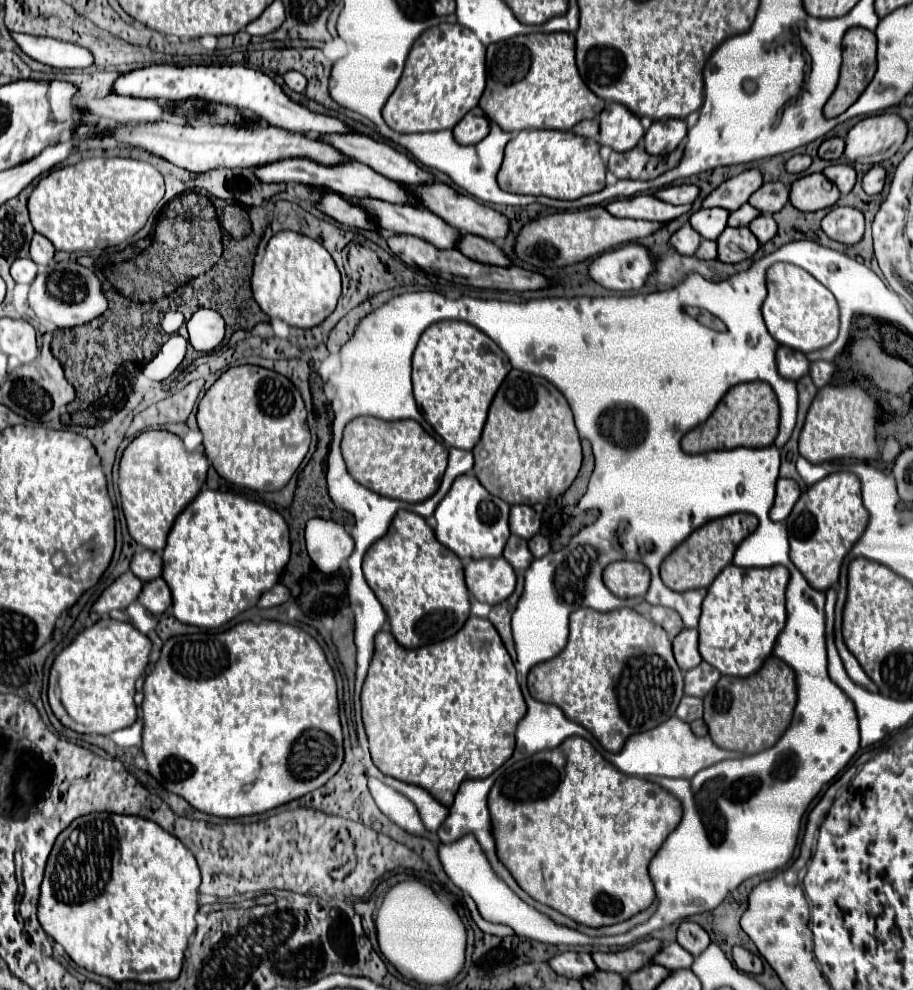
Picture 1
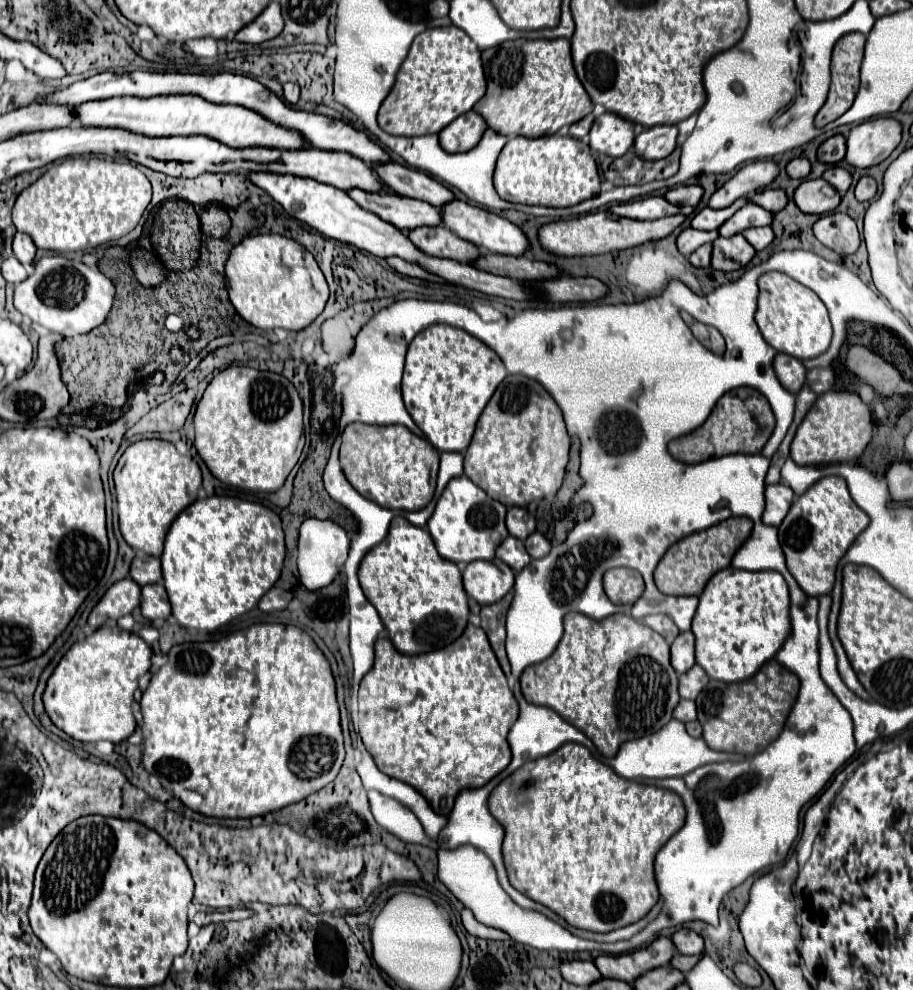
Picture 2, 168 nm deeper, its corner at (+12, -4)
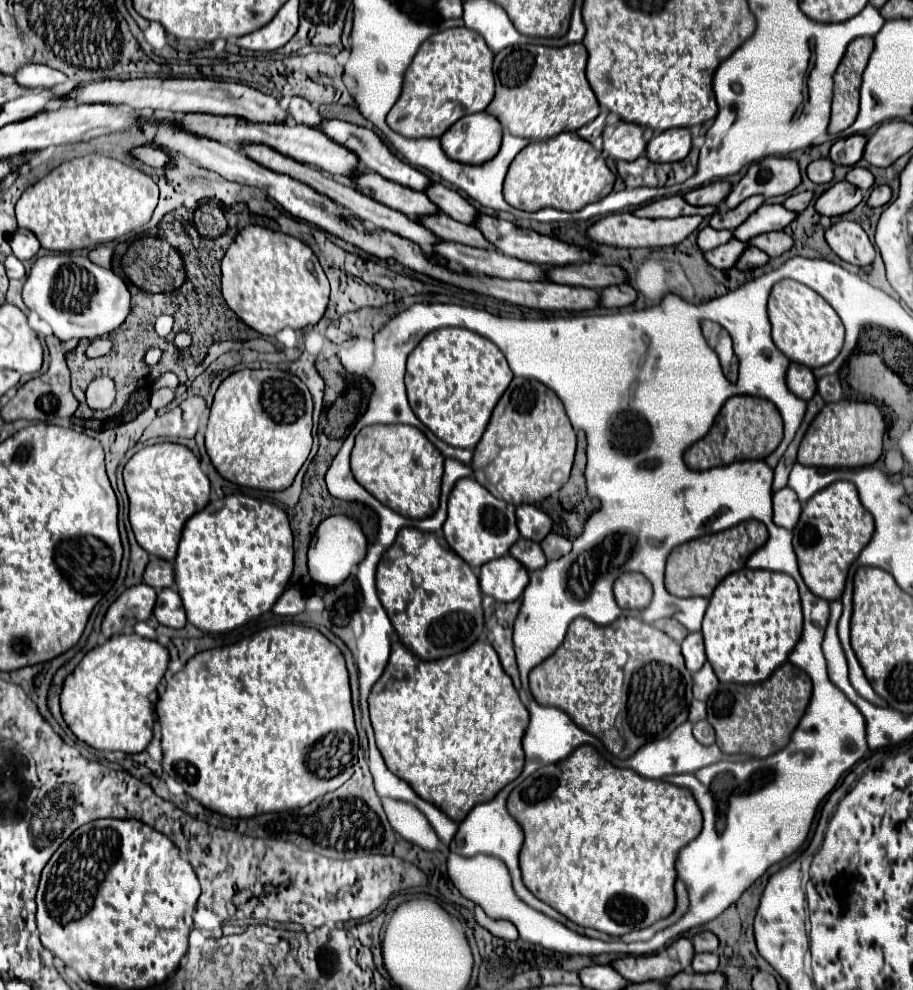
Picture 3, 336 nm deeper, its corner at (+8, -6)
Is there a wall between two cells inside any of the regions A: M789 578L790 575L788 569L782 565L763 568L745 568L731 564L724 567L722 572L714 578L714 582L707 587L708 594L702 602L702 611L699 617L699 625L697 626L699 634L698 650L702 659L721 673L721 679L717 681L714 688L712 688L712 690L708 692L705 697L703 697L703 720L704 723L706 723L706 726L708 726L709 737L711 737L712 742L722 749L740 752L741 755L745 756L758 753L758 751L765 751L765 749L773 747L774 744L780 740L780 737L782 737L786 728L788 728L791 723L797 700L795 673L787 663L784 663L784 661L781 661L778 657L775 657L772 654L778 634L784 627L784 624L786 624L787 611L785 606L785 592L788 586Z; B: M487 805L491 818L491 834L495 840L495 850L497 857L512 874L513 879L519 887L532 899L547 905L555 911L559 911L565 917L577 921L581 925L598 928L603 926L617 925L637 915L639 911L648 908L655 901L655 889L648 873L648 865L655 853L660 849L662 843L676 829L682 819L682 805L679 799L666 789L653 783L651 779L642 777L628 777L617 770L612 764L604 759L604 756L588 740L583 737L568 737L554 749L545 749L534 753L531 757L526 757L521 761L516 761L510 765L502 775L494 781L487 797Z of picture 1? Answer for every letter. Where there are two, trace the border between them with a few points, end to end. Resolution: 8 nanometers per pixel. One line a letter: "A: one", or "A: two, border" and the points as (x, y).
A: two, border (771, 654), (748, 676), (721, 676)
B: one

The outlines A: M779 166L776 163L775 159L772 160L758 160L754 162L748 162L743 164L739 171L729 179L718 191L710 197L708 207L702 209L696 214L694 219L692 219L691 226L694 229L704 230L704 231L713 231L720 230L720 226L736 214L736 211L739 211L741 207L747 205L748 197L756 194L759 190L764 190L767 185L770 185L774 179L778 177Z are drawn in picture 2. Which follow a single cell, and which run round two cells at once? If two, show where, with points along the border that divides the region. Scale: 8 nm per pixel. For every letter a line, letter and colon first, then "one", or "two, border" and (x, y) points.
A: two, border (747, 197), (745, 195), (740, 196), (723, 208), (711, 208), (708, 206)

